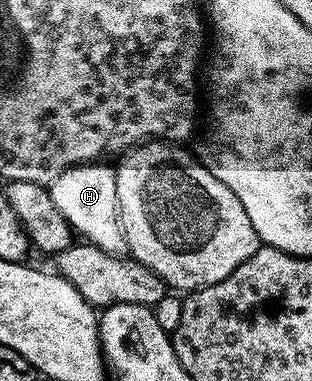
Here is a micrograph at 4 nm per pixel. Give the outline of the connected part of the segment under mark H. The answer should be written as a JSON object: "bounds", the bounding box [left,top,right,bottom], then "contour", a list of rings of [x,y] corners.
{"bounds":[47,162,125,253],"contour":[[[105,162],[76,164],[63,170],[59,178],[47,185],[55,210],[82,241],[94,244],[105,252],[120,253],[125,248],[125,236],[121,233],[121,222],[117,219],[116,171]]]}

